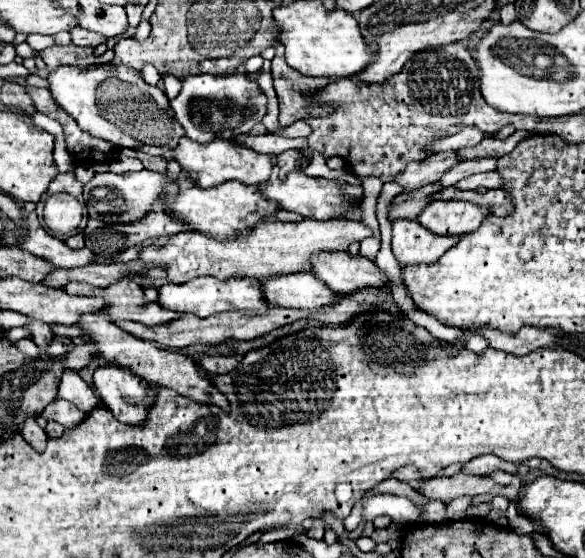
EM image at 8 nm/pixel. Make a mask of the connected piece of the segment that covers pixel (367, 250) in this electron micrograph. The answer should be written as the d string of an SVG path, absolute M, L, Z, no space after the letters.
M366 224L366 226L372 230L372 234L366 240L360 240L358 254L368 258L368 260L376 260L376 254L380 250L380 228L378 228L378 224Z

